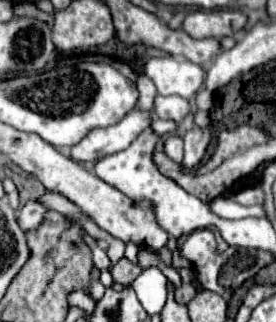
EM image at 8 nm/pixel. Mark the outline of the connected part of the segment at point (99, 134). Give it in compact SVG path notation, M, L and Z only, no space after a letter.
M132 109L118 125L104 127L104 129L90 129L84 139L70 147L70 157L74 161L98 161L106 155L124 151L130 147L134 137L142 133L152 123L154 115L140 113L138 109Z

